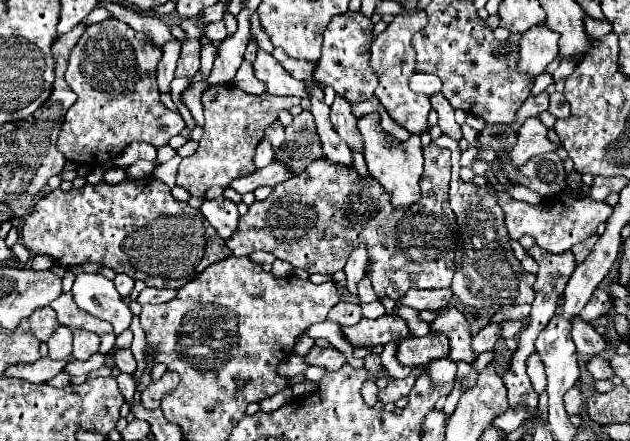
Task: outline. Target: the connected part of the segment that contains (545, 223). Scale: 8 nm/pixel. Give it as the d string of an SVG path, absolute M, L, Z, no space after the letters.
M564 189L564 193L554 195L546 203L540 205L530 205L526 201L516 201L510 193L506 191L496 191L498 203L506 215L506 227L510 233L510 239L518 241L522 235L530 235L536 239L536 245L540 245L546 251L552 253L562 253L572 249L576 243L586 241L592 233L596 233L596 227L606 221L612 213L612 207L604 201L594 201L590 197L580 197L576 199L574 195L566 193L570 189Z

